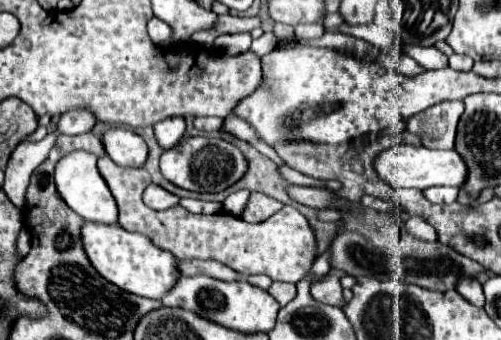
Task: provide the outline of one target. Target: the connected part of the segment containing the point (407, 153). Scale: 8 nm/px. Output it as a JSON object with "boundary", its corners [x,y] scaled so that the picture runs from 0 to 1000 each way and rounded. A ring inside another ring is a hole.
{"boundary":[[[786,424],[782,435],[758,447],[747,471],[747,500],[754,524],[778,541],[786,559],[834,553],[850,559],[858,547],[922,547],[930,529],[930,482],[910,441],[854,441],[846,429]]]}

